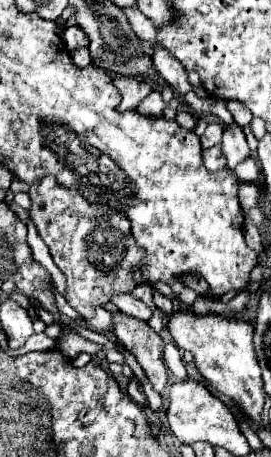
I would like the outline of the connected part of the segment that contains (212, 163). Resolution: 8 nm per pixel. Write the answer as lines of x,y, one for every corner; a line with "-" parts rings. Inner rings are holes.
218,144
218,146
210,148
210,150
204,150
204,166
208,170
212,170
212,172
226,168
226,162
224,162
224,156
222,156
222,150
220,148
222,146

